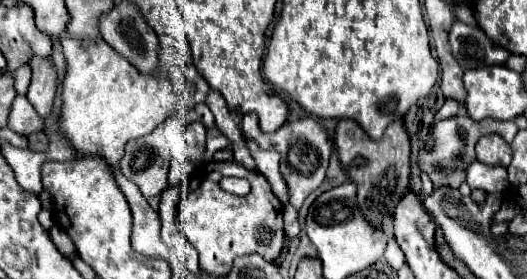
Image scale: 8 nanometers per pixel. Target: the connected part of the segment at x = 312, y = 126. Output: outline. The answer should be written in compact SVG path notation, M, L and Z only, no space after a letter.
M253 113L245 115L241 121L241 131L245 139L255 141L261 149L275 149L281 155L281 175L287 183L287 191L289 191L289 205L293 205L295 209L301 209L303 201L307 199L309 193L313 193L325 179L325 171L329 165L329 157L331 157L331 143L327 139L327 133L323 129L323 125L317 119L305 117L305 119L295 119L285 123L281 129L277 129L275 133L261 133L259 125L257 125L257 117Z

